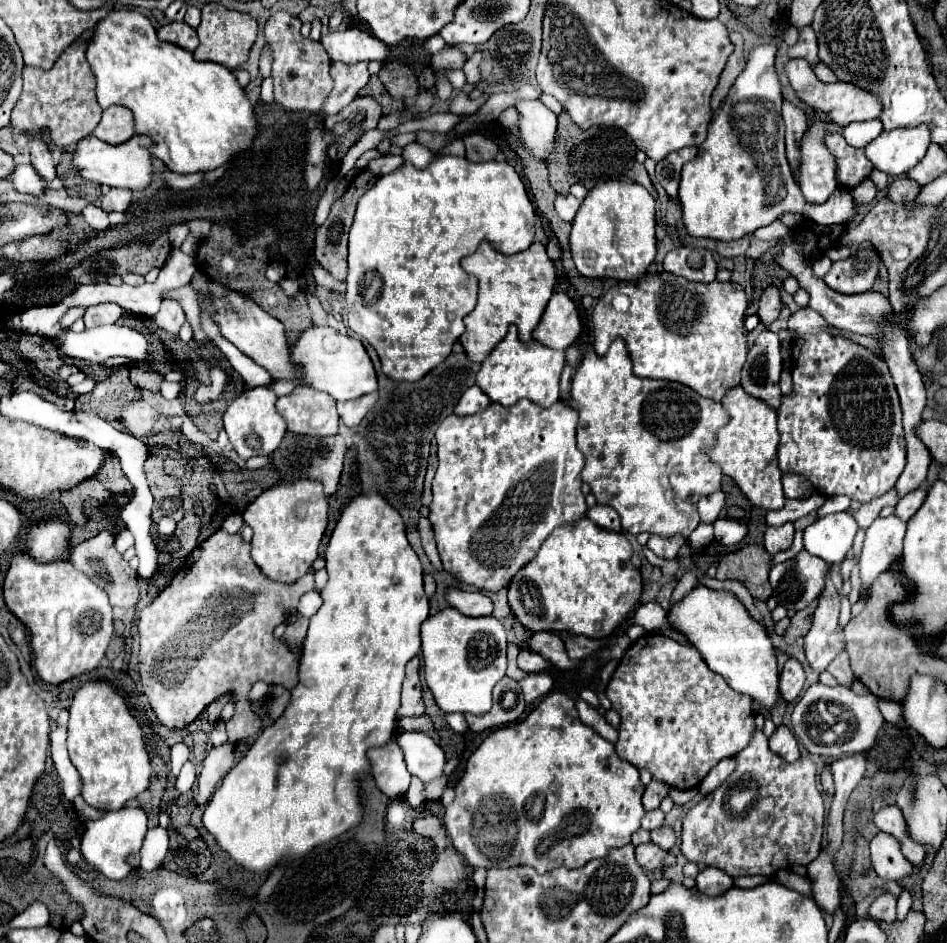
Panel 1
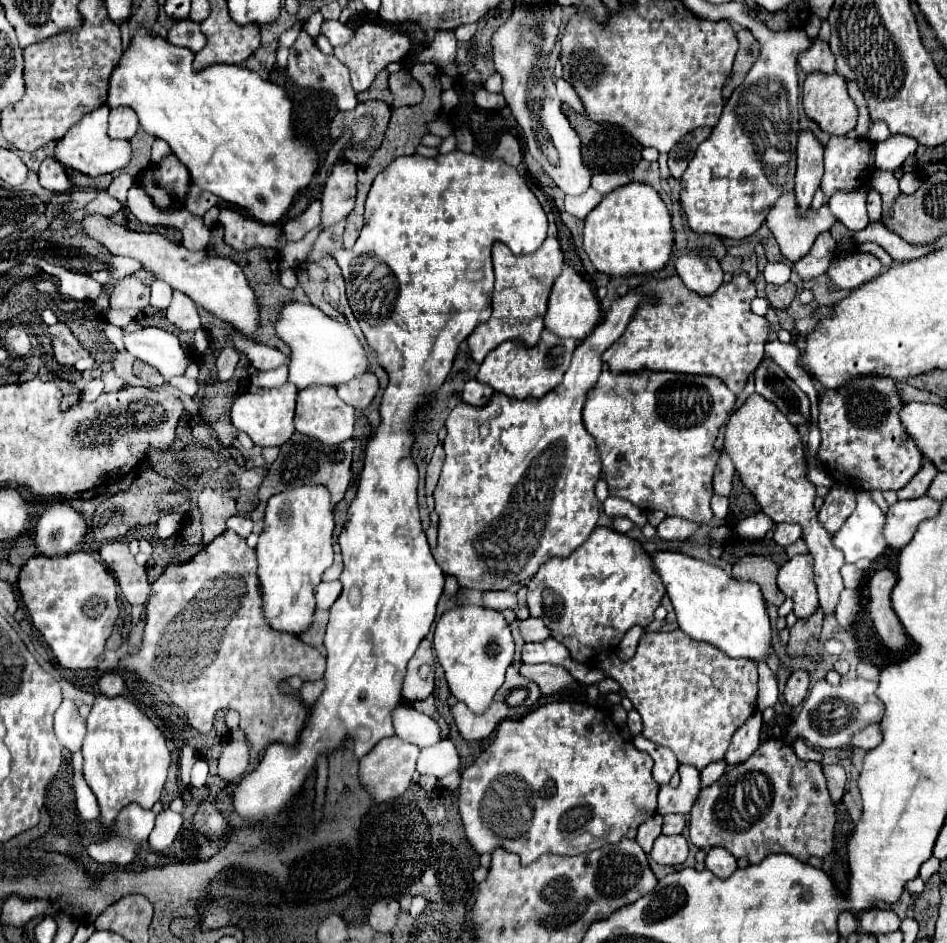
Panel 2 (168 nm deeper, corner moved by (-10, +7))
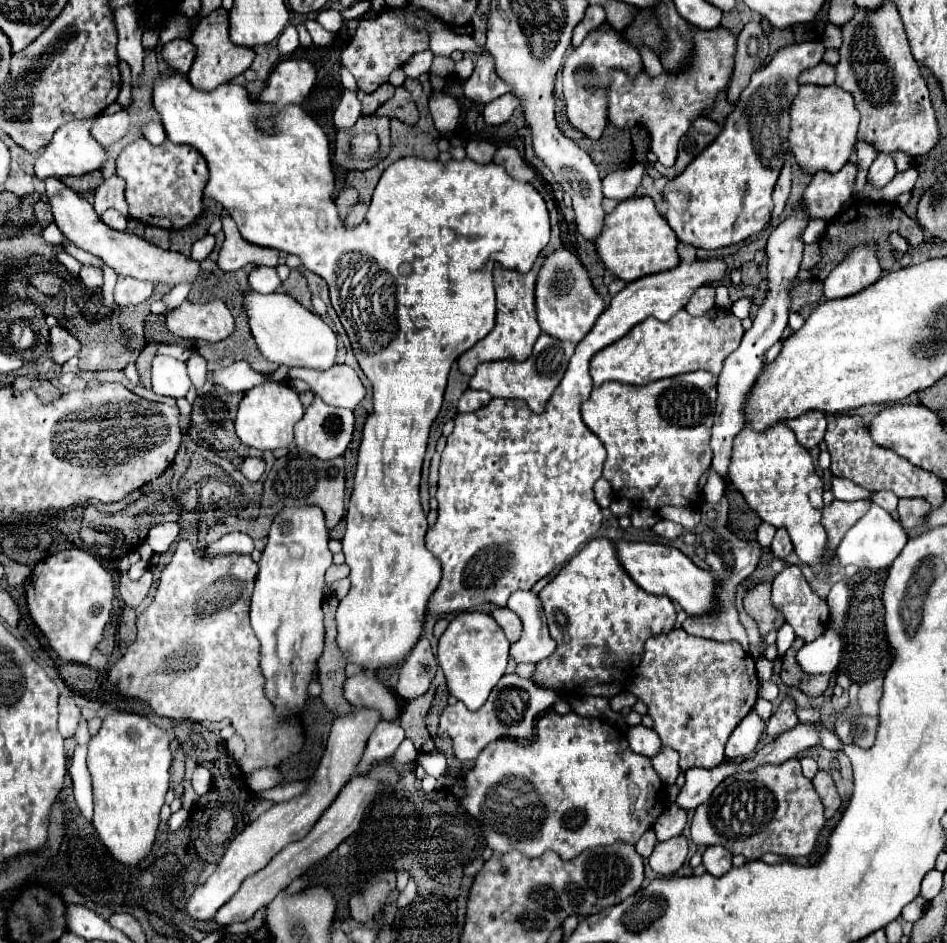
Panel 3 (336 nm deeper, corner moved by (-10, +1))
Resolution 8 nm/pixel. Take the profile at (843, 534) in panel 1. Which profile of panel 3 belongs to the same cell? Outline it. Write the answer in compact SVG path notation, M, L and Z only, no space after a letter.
M871 503L869 511L847 531L835 555L839 557L839 563L843 567L853 563L863 569L885 569L895 561L895 557L901 553L905 543L907 543L907 533L901 527L901 523L893 521L891 515L883 507L879 507L877 503Z

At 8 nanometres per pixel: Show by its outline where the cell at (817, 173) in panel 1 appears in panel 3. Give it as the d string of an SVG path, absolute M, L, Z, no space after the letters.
M813 219L809 221L807 229L803 231L803 241L805 243L817 243L823 235L823 231L827 229L827 221L821 221L821 219Z

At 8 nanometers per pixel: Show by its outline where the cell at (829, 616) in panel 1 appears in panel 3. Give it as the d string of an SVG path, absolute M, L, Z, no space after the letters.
M783 421L765 431L755 431L747 423L733 443L729 479L765 523L789 531L797 557L813 569L815 579L827 581L831 577L831 557L827 557L827 533L821 525L823 481L817 477L809 451L797 443L795 433Z

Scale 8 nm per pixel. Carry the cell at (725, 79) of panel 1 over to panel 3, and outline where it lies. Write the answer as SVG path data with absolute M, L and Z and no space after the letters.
M751 21L737 35L737 57L735 71L727 89L727 101L735 103L739 93L749 85L749 77L757 71L769 55L769 41L759 25L759 21Z

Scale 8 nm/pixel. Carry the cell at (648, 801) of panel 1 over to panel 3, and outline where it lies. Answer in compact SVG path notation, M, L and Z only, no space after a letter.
M661 747L661 751L651 757L651 763L655 767L655 773L659 775L659 779L663 779L663 783L667 787L675 785L675 779L681 773L681 769L679 769L679 753L677 751L673 751L669 747Z

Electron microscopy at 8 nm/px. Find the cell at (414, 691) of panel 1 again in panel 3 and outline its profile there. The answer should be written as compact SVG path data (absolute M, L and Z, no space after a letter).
M425 637L419 639L409 659L399 669L399 681L395 685L395 693L405 699L417 699L431 687L431 681L437 673L437 659L431 651L431 645Z

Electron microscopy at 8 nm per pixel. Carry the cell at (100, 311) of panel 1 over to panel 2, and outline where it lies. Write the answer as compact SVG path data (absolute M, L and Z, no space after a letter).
M125 277L119 281L119 285L111 293L111 307L113 309L127 309L127 307L139 307L145 309L149 305L149 285L135 277Z

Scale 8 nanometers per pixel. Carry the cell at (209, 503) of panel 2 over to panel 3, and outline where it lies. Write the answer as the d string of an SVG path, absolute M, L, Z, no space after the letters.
M291 451L289 455L277 459L271 467L271 471L265 477L263 483L263 495L261 495L261 513L257 519L251 521L241 521L237 517L227 517L225 521L221 521L219 525L211 527L205 535L207 545L219 541L223 535L233 533L233 531L243 531L253 539L265 537L269 533L271 521L275 519L275 515L289 505L319 505L325 511L325 519L327 519L327 527L333 529L339 519L345 513L345 469L343 467L335 467L331 461L321 461L315 459L311 455L305 455L303 451Z

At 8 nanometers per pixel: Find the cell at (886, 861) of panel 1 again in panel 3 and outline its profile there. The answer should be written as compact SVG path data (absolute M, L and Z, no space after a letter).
M917 897L915 901L911 901L909 905L905 905L905 907L903 907L903 913L901 913L901 917L903 917L905 921L911 921L911 923L915 923L917 919L921 919L921 917L923 917L923 913L925 913L925 907L927 907L927 901L925 901L923 897Z

